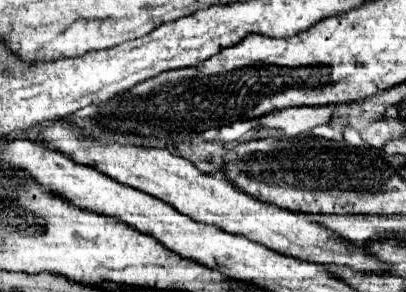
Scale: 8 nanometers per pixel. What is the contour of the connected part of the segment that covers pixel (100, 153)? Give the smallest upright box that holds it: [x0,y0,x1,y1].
[41,122,389,272]

